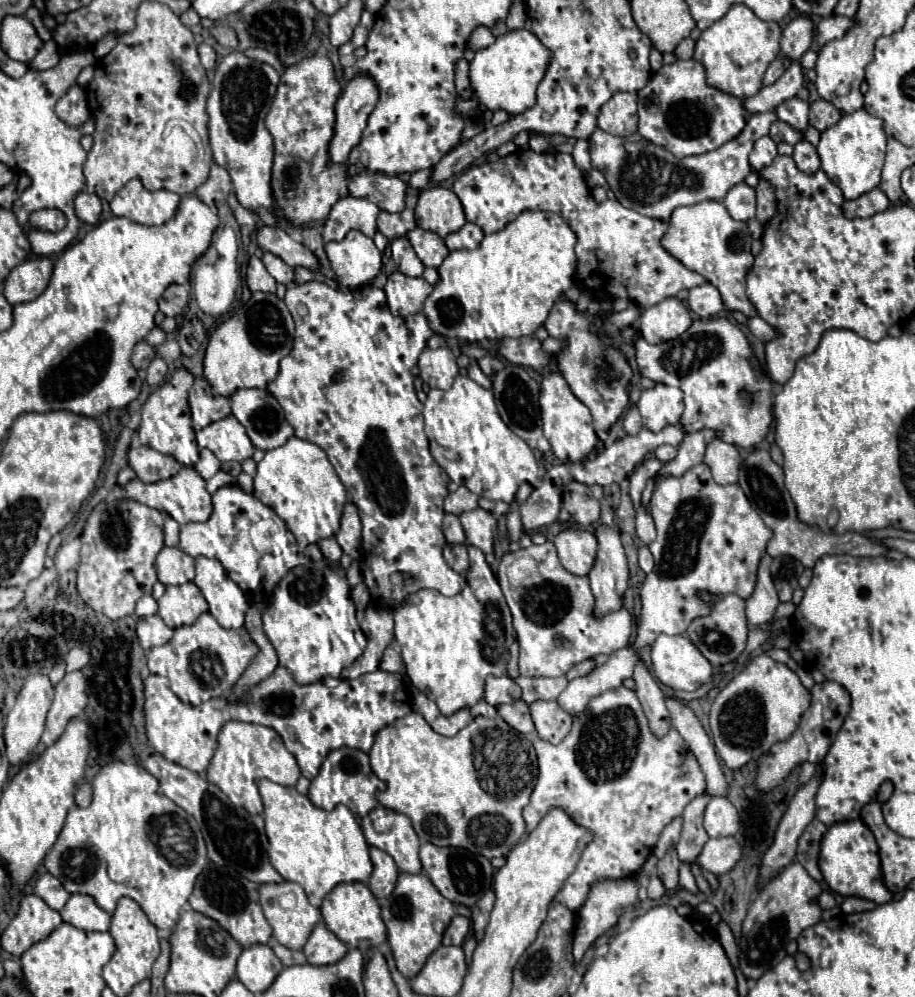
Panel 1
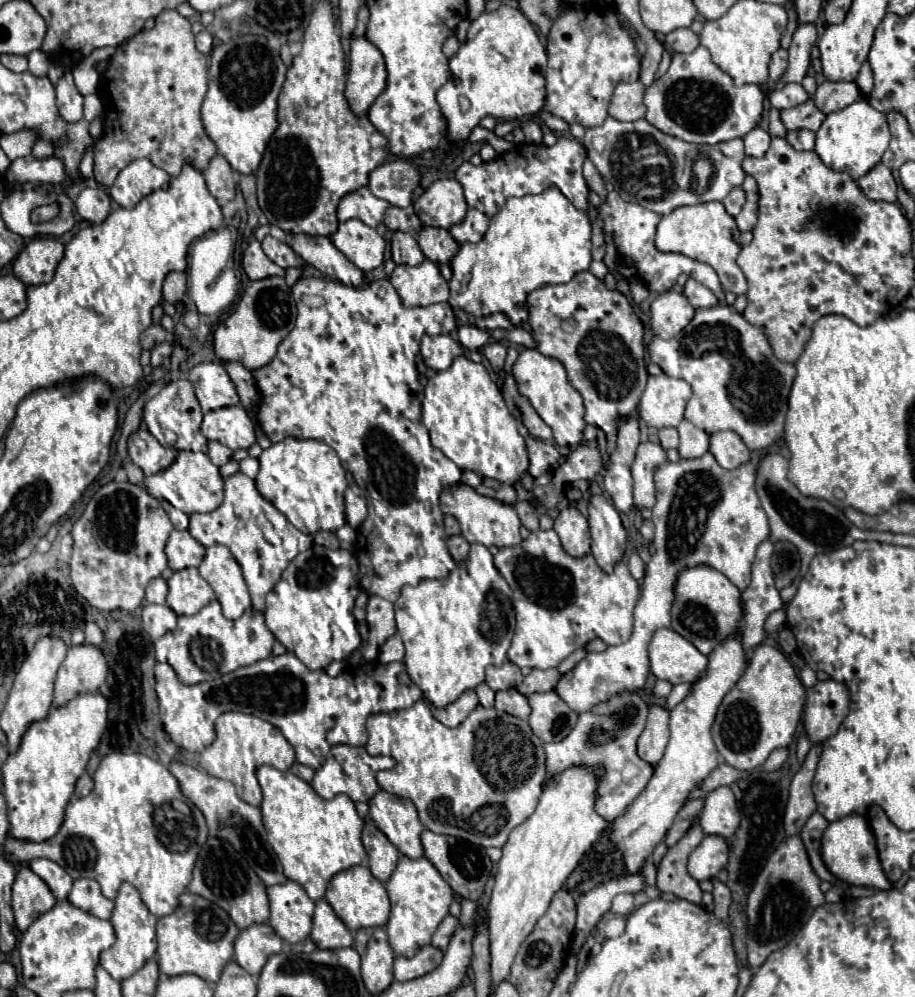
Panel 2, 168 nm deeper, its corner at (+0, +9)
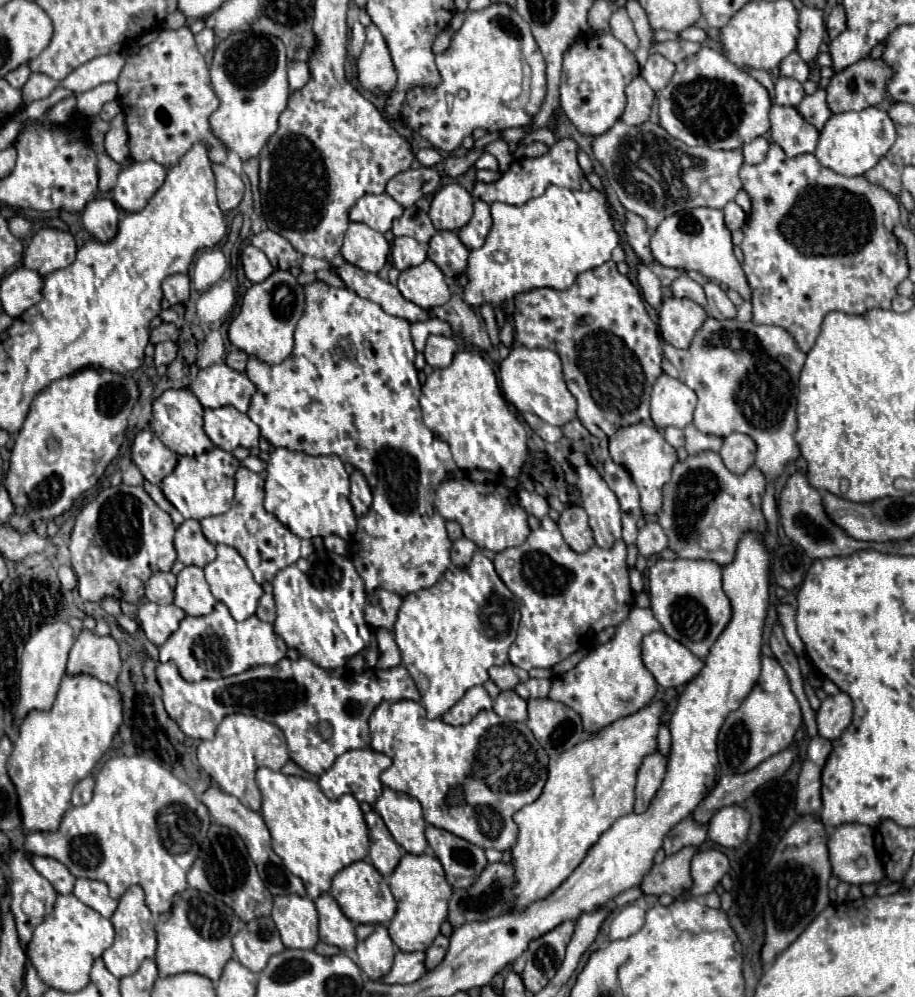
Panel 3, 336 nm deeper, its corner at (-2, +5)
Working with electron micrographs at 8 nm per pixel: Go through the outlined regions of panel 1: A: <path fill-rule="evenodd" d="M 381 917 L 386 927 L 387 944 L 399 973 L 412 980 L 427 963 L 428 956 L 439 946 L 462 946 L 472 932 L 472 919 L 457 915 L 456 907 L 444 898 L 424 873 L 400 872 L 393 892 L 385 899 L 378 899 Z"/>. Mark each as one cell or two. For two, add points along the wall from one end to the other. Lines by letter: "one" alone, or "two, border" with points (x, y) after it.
A: two, border (456, 913), (446, 925), (441, 938), (442, 944)

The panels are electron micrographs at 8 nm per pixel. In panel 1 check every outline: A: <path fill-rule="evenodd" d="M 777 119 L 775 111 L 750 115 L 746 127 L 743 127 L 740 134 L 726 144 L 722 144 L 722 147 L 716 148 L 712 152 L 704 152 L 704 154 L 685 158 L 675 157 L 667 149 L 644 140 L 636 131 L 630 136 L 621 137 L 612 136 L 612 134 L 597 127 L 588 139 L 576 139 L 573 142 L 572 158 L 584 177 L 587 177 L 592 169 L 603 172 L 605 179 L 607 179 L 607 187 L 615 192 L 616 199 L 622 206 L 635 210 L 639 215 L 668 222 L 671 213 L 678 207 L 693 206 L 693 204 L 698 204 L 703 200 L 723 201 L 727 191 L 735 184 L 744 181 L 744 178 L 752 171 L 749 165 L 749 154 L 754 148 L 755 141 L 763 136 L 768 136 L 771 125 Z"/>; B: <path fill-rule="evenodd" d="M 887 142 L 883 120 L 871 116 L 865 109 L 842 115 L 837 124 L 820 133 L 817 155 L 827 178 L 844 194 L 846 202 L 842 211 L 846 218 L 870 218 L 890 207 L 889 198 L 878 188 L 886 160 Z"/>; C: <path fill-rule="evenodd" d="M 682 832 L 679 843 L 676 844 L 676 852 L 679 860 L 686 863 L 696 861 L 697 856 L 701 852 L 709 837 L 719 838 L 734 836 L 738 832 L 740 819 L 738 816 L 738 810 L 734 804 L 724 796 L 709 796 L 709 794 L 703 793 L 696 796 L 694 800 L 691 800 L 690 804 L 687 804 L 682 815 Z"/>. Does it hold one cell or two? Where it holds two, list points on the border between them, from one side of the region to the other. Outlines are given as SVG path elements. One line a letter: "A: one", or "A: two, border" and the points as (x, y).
A: two, border (588, 139), (587, 146), (590, 166), (592, 168)
B: two, border (877, 187), (861, 195), (846, 201)
C: two, border (712, 797), (704, 808), (702, 819), (702, 826), (710, 836)

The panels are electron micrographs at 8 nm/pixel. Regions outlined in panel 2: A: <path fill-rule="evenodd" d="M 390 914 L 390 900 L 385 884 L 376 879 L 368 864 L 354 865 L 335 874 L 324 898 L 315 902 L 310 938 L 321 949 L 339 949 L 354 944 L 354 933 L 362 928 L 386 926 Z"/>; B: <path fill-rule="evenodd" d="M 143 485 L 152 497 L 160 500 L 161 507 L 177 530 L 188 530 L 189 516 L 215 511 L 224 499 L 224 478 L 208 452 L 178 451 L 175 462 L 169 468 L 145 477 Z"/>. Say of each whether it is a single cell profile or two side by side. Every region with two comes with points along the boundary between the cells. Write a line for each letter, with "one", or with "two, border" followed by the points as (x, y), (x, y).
A: two, border (324, 897), (334, 913), (353, 933)
B: two, border (160, 500), (164, 498), (188, 516)

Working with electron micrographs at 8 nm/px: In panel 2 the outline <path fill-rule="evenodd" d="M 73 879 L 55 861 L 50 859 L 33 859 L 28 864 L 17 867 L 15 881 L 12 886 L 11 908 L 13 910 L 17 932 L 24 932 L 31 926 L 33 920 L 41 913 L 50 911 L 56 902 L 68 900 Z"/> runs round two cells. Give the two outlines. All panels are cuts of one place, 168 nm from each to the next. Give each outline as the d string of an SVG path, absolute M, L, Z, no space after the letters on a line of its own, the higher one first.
M38 858L28 863L28 868L41 877L56 897L56 902L68 900L68 895L72 889L73 879L55 861Z
M28 864L17 867L11 901L17 932L24 932L34 919L55 905L56 897L47 883Z

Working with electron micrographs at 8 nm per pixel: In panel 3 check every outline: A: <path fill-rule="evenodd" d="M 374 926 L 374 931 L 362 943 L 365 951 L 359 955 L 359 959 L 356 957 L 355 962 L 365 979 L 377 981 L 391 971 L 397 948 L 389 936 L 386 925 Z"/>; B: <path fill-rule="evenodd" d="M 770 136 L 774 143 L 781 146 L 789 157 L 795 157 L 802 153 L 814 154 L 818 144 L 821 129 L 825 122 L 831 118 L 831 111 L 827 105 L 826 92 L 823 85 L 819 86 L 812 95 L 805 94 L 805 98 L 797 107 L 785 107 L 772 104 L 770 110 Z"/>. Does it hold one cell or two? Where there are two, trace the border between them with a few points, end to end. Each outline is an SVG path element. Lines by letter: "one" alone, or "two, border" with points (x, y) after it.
A: one
B: two, border (796, 107), (796, 111), (820, 131)

